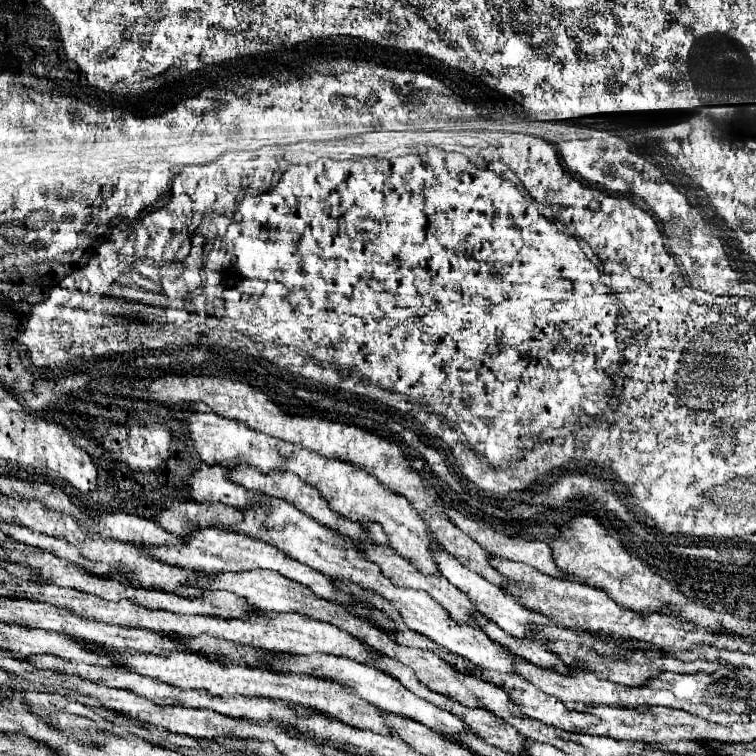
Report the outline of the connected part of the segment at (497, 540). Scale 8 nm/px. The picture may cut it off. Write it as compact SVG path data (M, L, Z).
M447 510L447 514L455 520L453 522L455 526L459 526L467 536L471 536L487 552L501 556L501 558L507 558L507 560L513 560L513 562L529 564L529 566L533 566L533 568L537 568L549 576L567 578L567 574L555 564L549 544L499 534L493 528L483 526L471 518L463 518L463 514L459 514L457 510Z

